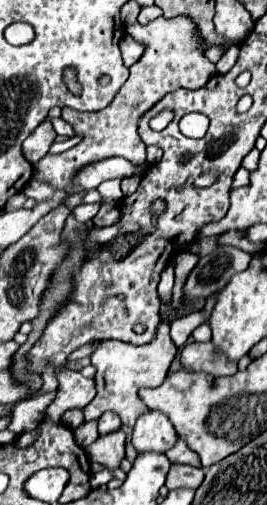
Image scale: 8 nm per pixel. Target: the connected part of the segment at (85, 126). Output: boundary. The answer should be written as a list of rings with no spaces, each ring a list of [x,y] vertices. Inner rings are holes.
[[[182,16],[172,20],[156,18],[146,26],[138,22],[126,26],[126,32],[146,46],[144,56],[130,68],[130,78],[124,82],[124,86],[116,94],[116,100],[108,108],[100,112],[76,112],[72,108],[62,110],[62,120],[66,120],[74,128],[74,132],[84,134],[84,140],[62,154],[46,154],[34,166],[34,176],[38,180],[56,184],[56,188],[66,188],[66,184],[70,184],[72,176],[76,176],[76,172],[84,164],[92,164],[96,160],[120,156],[134,166],[146,164],[146,144],[138,136],[138,118],[146,110],[150,110],[164,94],[178,88],[202,88],[216,74],[216,66],[208,58],[204,58],[204,50],[198,48],[200,36],[194,34],[194,30],[196,26]]]

